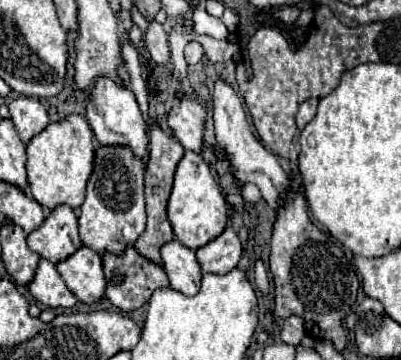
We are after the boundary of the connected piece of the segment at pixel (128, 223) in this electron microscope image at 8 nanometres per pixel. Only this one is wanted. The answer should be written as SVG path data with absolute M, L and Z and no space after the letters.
M99 145L95 151L93 173L87 181L87 195L83 205L79 207L79 235L85 245L93 251L103 253L103 249L111 253L121 253L127 245L133 245L137 237L145 231L145 201L143 201L143 175L145 163L139 157L133 157L133 151L127 145Z

